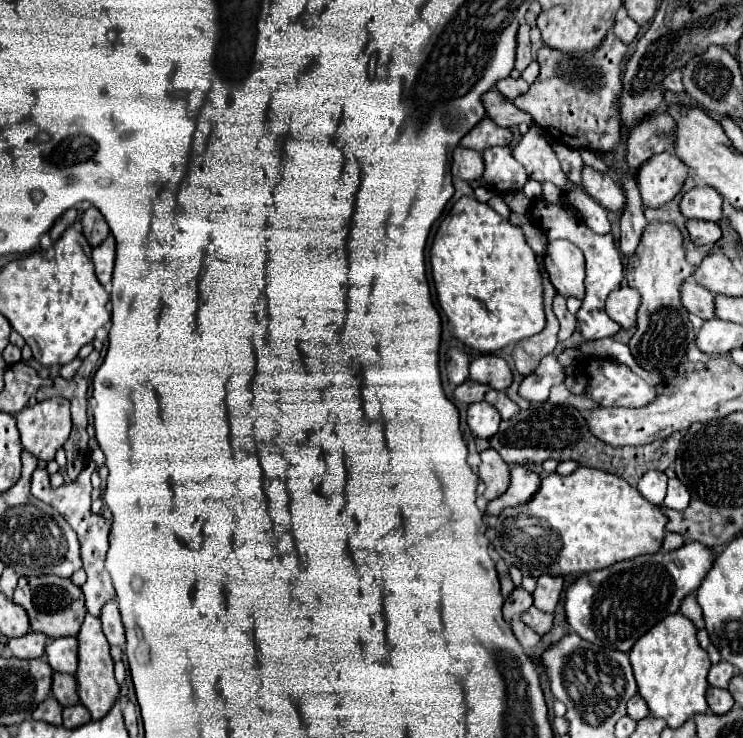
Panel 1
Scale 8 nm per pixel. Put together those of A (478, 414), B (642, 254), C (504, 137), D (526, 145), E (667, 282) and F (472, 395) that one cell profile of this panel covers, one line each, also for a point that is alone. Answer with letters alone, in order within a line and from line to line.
A
B E
C
D
F

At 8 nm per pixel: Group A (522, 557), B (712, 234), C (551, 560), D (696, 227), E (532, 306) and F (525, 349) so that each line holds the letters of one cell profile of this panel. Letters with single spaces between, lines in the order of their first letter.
A C
B D
E
F

